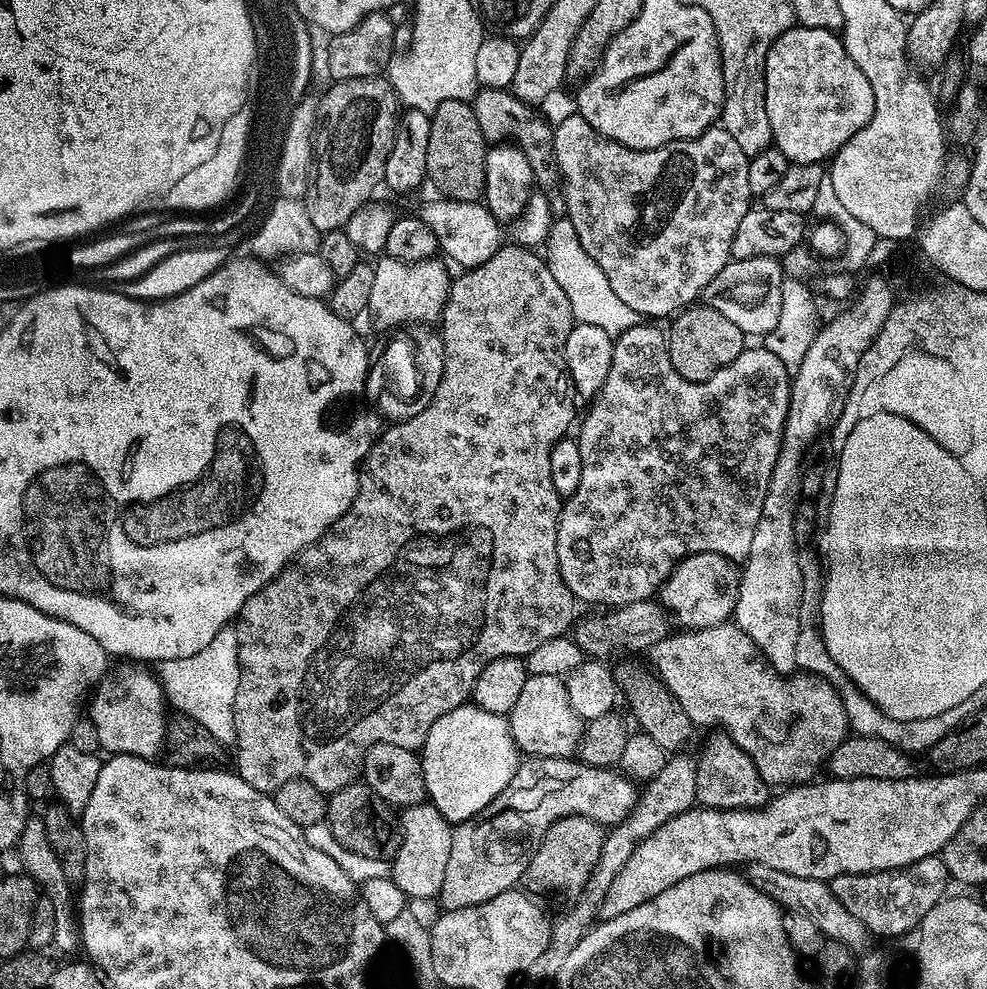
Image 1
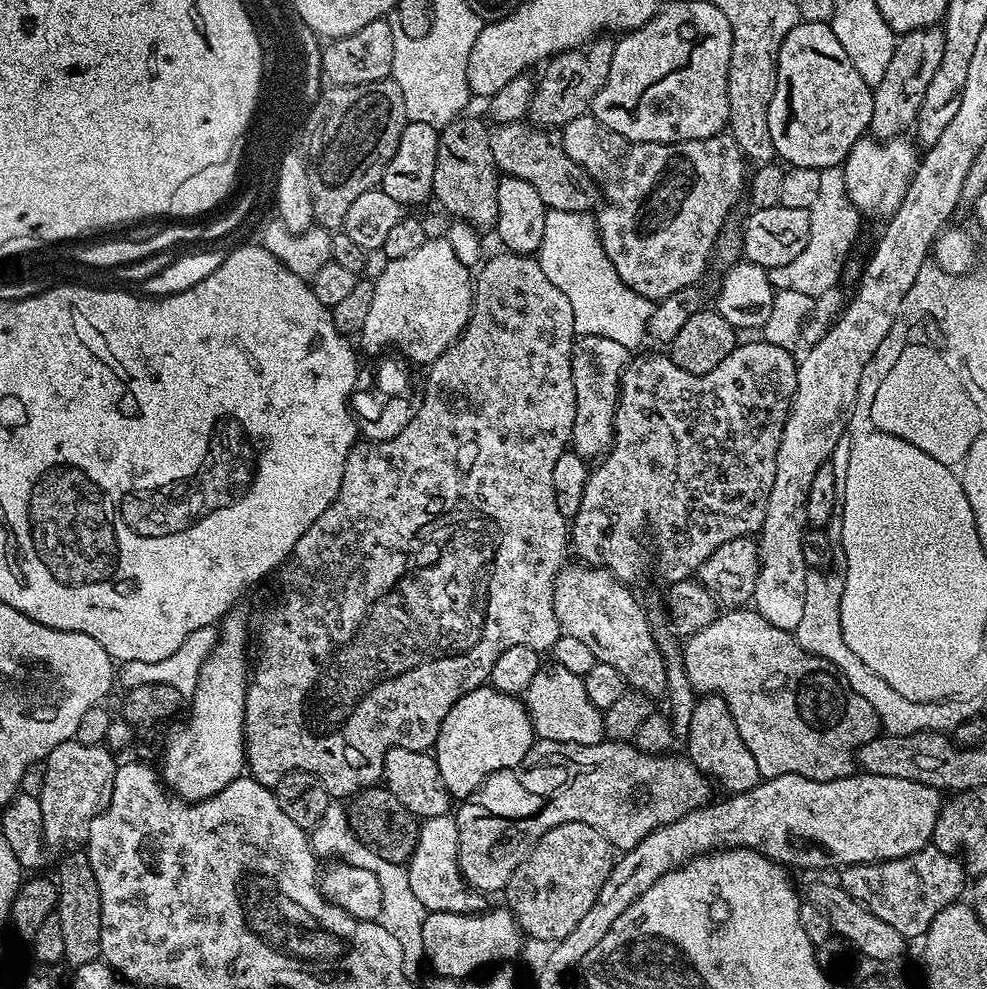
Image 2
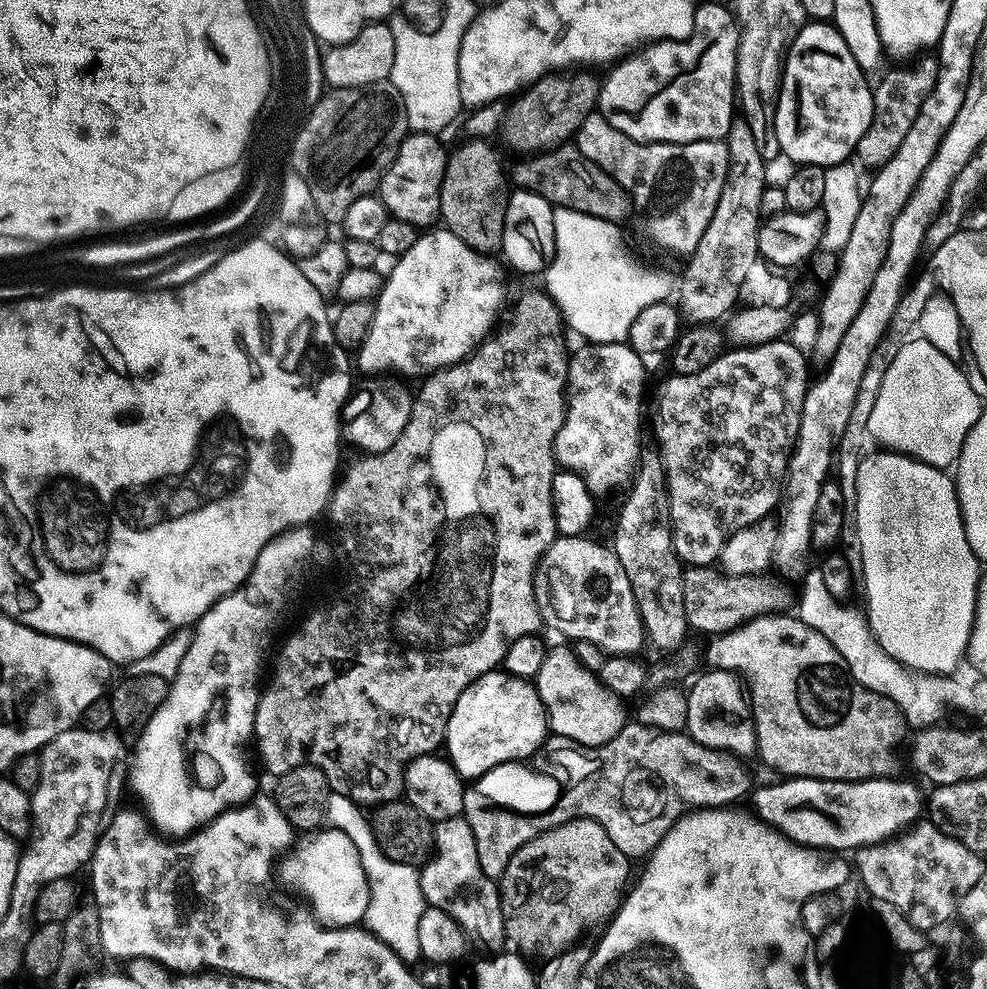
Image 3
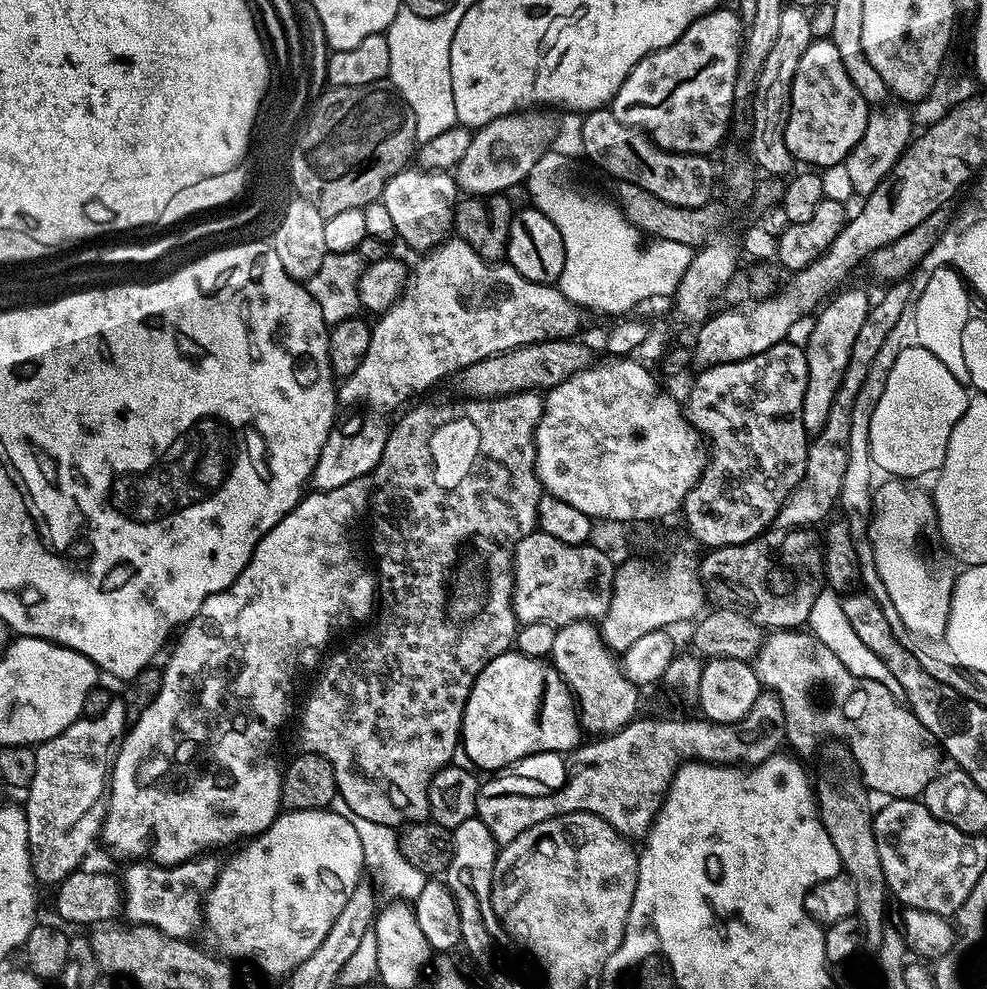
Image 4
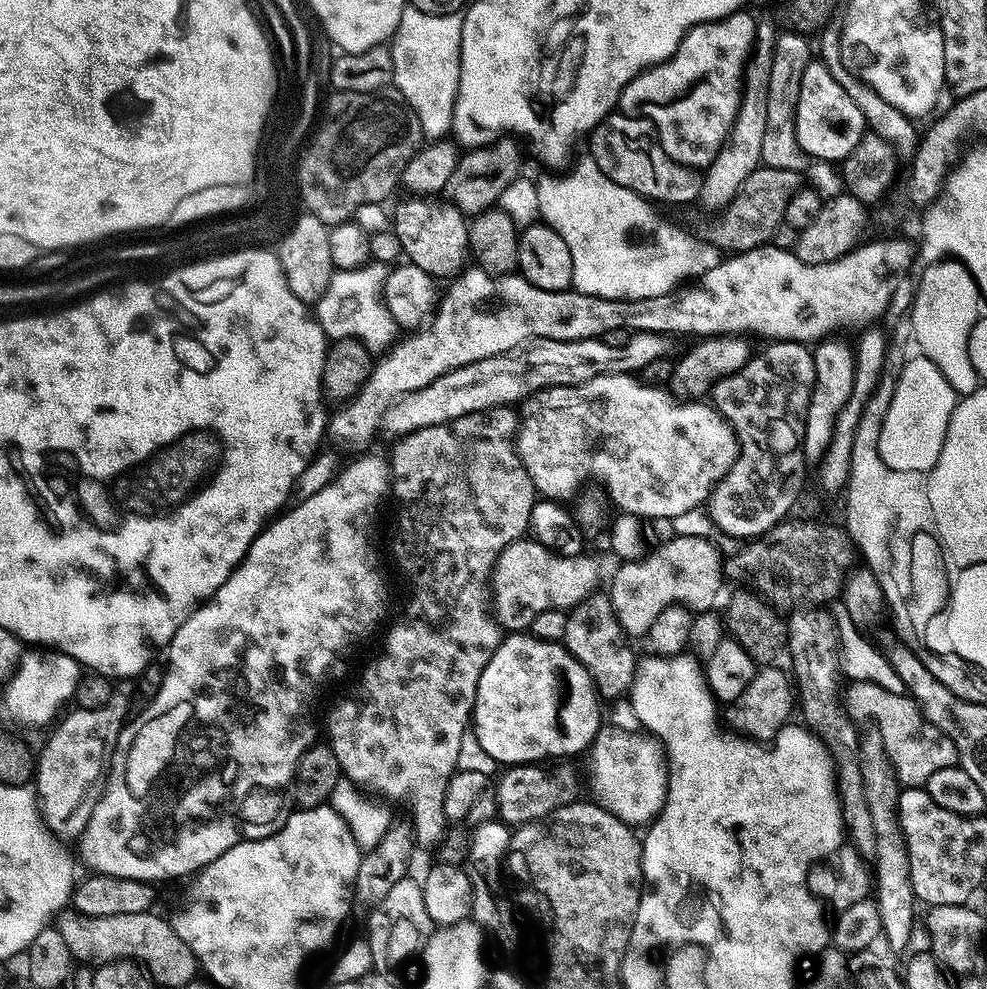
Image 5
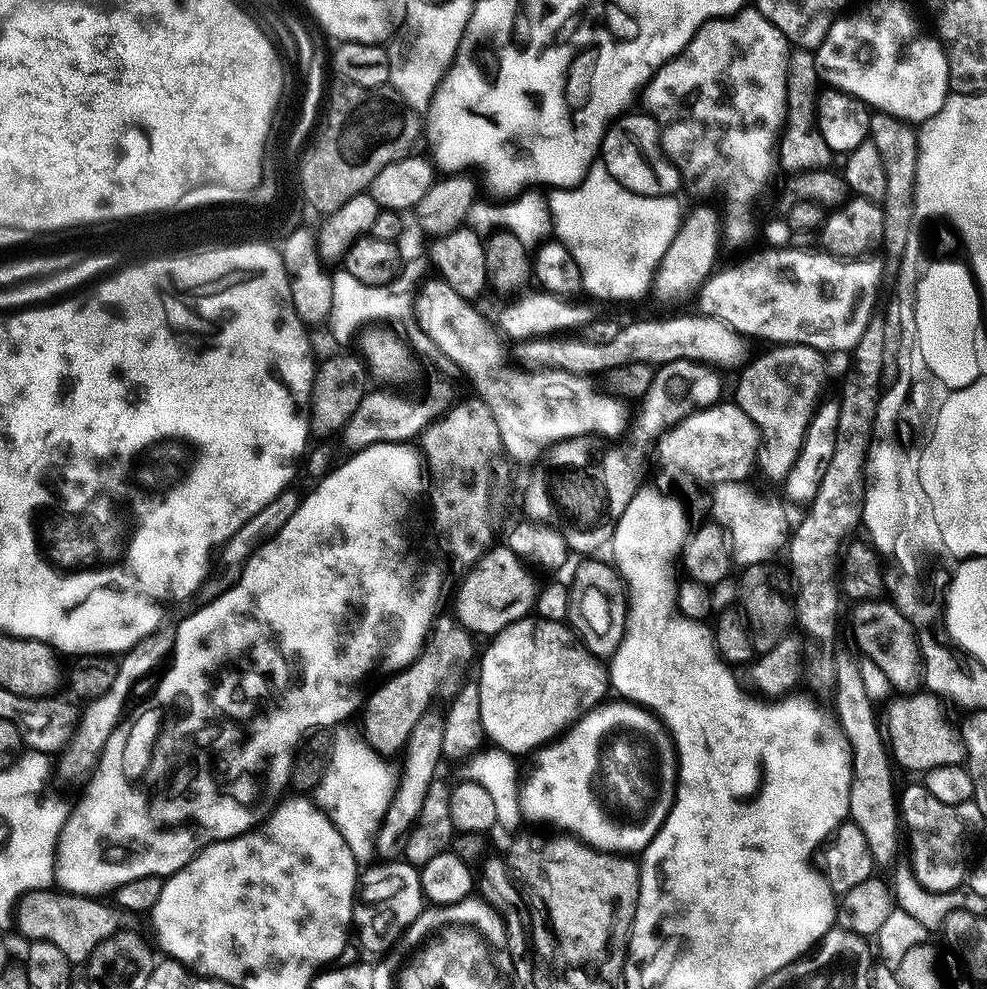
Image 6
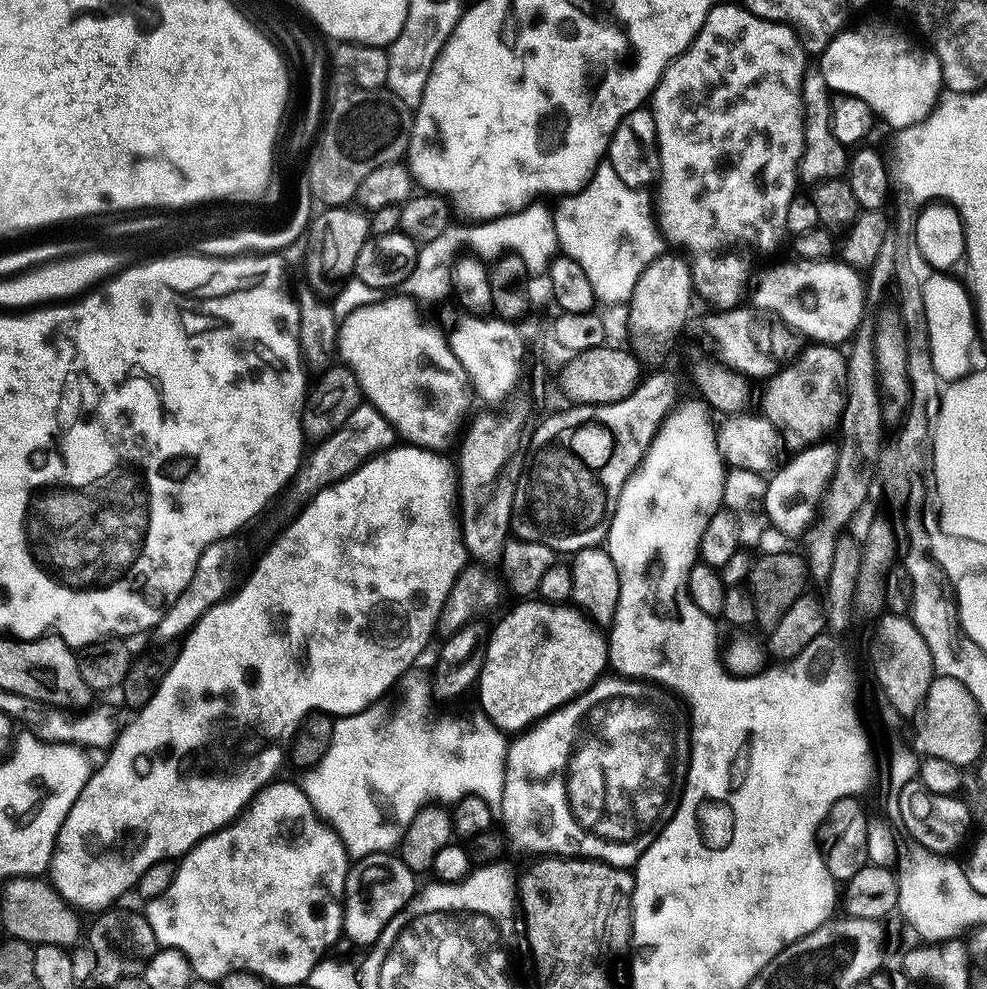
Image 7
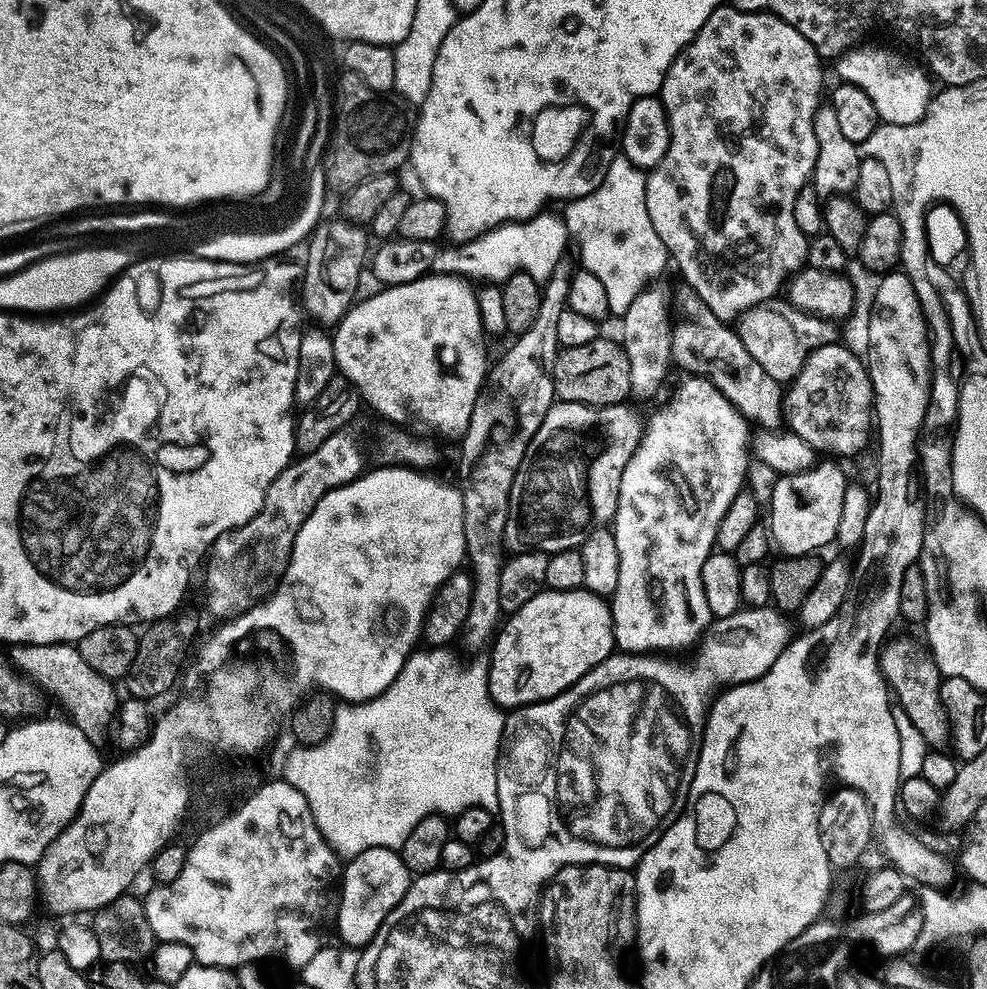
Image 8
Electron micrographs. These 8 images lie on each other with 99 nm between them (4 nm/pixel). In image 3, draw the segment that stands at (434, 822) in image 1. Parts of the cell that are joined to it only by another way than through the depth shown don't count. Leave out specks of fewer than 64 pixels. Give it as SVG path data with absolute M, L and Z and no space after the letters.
M463 815L454 818L437 821L434 826L436 833L436 846L433 856L427 864L423 865L420 872L420 885L425 903L431 907L450 914L461 929L478 945L488 950L487 953L501 953L507 945L507 938L504 930L504 918L501 911L501 900L497 883L481 868L478 862L477 842L474 841L474 834L470 824Z

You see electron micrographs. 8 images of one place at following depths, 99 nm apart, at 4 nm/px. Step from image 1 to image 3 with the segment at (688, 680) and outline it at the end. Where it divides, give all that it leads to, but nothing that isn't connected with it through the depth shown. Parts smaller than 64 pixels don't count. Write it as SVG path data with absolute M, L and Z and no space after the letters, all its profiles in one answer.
M773 614L770 616L759 616L753 620L743 621L739 626L717 635L712 645L706 648L706 660L712 668L724 668L727 672L735 672L742 677L746 685L746 691L750 697L752 706L752 721L756 723L756 752L764 759L764 764L768 768L773 768L784 778L795 778L805 776L815 780L866 780L869 778L888 778L893 775L896 768L896 751L900 748L900 743L904 740L904 735L910 732L900 708L890 698L886 698L877 692L871 692L866 686L860 685L852 679L850 672L844 666L842 654L834 650L834 646L826 637L806 626L806 622L800 620L796 614Z

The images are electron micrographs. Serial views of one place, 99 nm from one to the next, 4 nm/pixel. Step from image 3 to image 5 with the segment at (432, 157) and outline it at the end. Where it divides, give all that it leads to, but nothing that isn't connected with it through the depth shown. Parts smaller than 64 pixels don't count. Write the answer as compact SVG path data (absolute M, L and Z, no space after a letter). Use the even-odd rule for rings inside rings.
M413 195L412 200L404 200L394 208L394 231L400 251L411 263L421 267L426 274L435 278L455 277L464 271L470 260L468 242L469 221L465 213L444 198L425 198ZM441 199L441 200L438 200ZM468 260L468 261L467 261Z

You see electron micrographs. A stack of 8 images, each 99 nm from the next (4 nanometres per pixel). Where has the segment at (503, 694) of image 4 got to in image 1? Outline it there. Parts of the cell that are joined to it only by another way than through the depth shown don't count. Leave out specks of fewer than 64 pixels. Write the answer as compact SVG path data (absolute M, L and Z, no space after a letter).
M474 702L458 706L450 710L450 714L442 714L442 718L438 718L434 726L430 726L430 734L426 734L426 742L419 749L418 755L424 771L427 799L451 822L471 820L479 816L487 804L494 802L494 798L498 798L498 794L508 788L522 763L522 753L514 742L507 719L490 710L482 710Z

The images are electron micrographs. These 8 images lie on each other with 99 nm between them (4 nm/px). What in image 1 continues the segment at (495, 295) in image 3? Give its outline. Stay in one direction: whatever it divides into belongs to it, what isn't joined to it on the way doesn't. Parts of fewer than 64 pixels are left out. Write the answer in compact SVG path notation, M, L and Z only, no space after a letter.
M387 258L380 259L374 264L374 287L370 289L368 303L368 312L376 319L377 326L396 328L399 324L435 325L443 317L444 304L448 300L450 275L444 269L445 261L433 258L407 264Z

